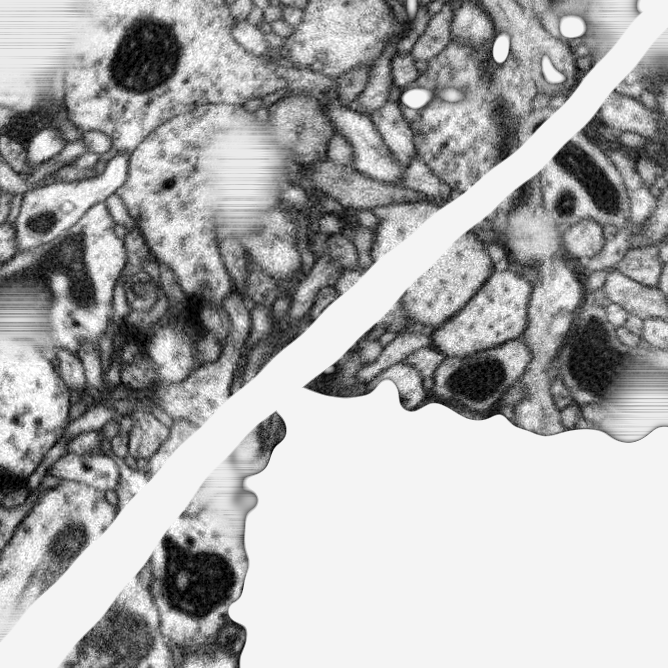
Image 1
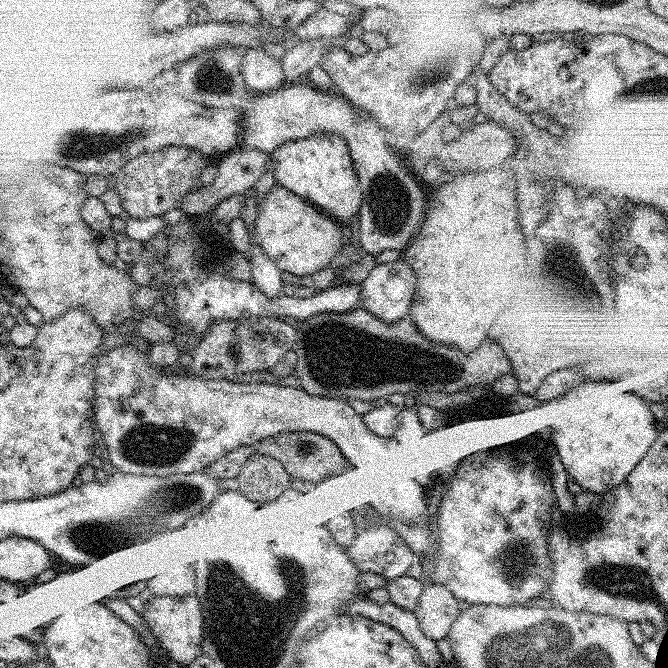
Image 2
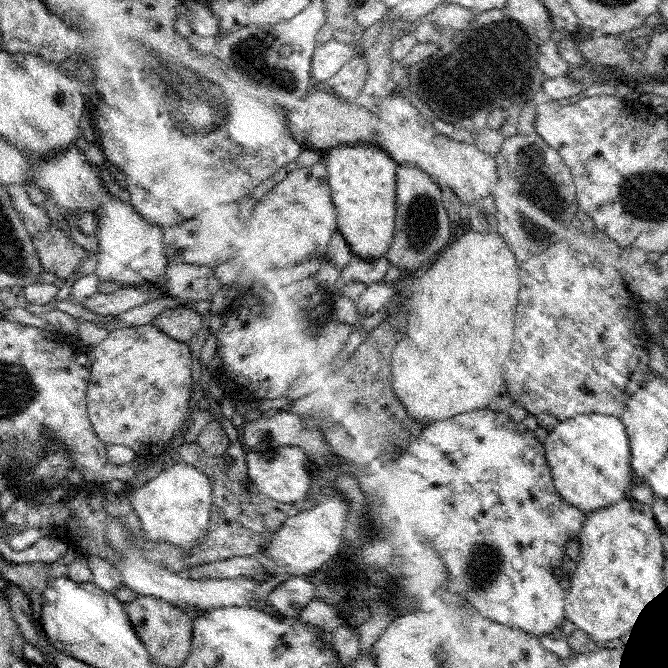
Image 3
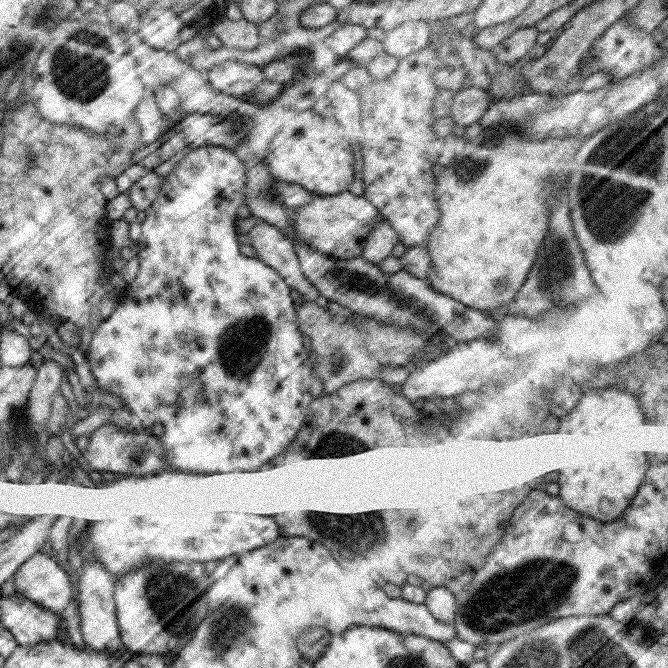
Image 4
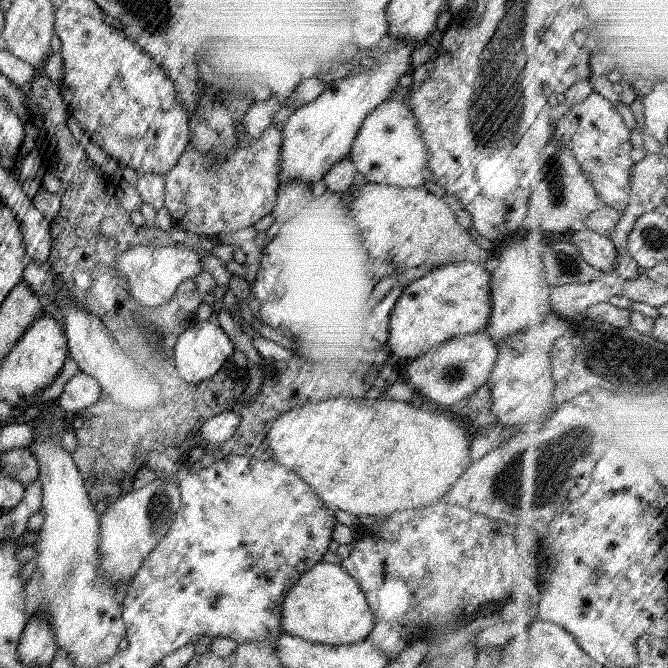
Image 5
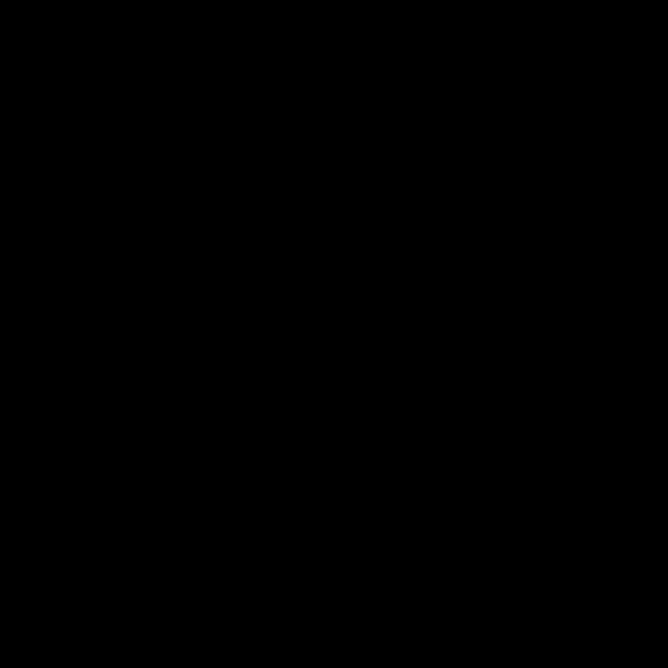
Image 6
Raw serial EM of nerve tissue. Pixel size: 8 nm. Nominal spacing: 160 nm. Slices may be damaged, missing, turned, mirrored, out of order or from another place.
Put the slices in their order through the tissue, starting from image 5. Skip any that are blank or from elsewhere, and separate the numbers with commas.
5, 3, 1, 2, 4

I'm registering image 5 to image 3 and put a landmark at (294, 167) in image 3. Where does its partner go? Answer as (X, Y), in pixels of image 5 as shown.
(466, 221)

